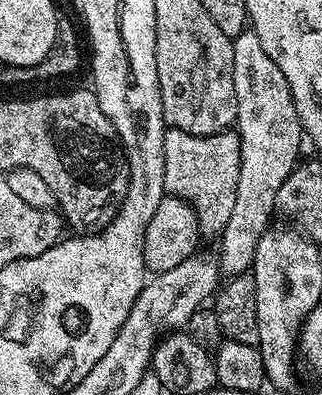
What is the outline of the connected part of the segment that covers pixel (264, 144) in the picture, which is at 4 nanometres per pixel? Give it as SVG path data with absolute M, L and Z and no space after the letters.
M244 30L232 39L231 45L233 90L237 98L234 127L239 133L241 162L237 174L237 199L233 202L233 210L229 210L229 222L225 222L225 230L217 240L219 271L224 277L236 276L251 268L257 254L257 242L272 223L271 216L276 215L277 190L281 190L281 182L285 182L295 165L300 163L299 147L305 144L289 82L285 82L285 74L281 74L277 62L265 54L261 38L253 31Z

